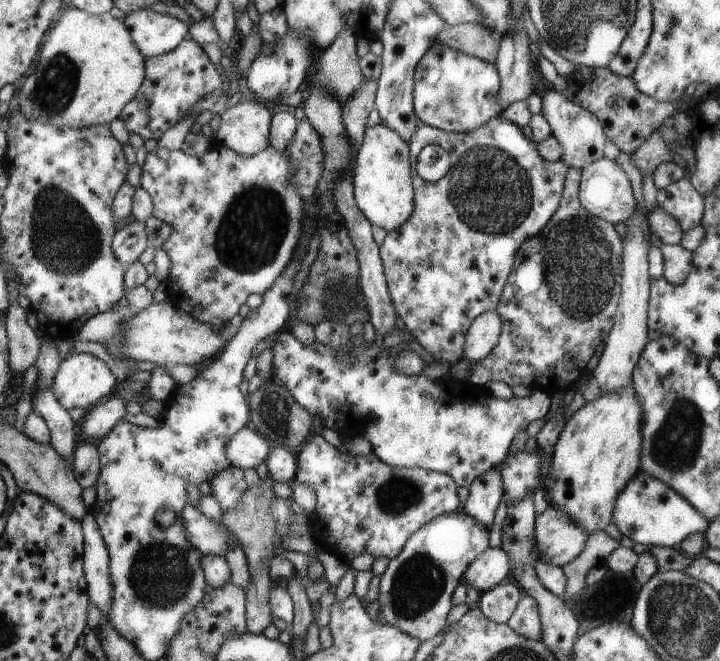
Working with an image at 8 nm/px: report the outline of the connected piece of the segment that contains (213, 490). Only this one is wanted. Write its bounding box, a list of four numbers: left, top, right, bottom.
[204,465,246,513]

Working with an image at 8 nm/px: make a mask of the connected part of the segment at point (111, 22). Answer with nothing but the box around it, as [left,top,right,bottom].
[13,7,144,128]

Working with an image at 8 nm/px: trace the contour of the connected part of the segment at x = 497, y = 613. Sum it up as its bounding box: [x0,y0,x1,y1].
[477,580,523,623]

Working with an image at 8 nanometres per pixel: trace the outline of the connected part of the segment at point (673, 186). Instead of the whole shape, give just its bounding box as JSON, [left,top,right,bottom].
[655,176,704,231]

